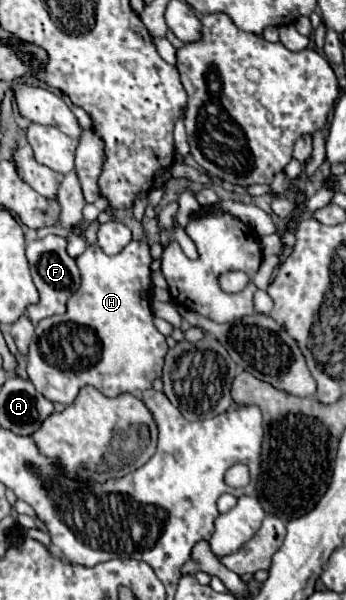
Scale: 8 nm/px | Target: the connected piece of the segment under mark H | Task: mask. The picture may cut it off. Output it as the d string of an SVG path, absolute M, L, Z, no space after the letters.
M130 241L120 253L106 255L98 245L88 245L86 251L76 257L76 265L80 269L80 289L72 293L68 299L68 311L64 315L54 315L50 319L42 319L36 325L34 339L28 351L28 379L34 387L52 403L74 403L78 391L84 385L94 385L108 397L116 397L120 393L142 393L152 387L152 381L162 375L164 355L168 353L166 337L154 327L152 311L150 311L150 251L144 241Z

